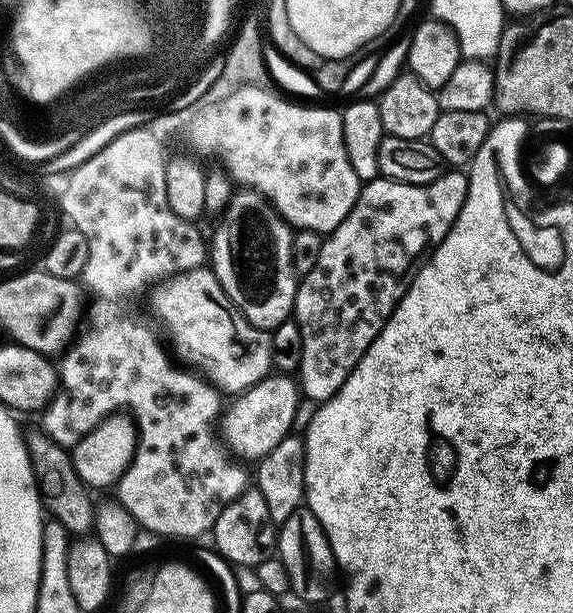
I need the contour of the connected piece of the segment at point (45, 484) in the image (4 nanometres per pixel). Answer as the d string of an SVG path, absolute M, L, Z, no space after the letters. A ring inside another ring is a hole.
M36 431L31 434L28 433L27 443L29 454L33 457L33 472L37 475L37 487L40 491L44 507L47 509L48 515L52 519L58 520L74 537L88 537L95 528L95 500L89 497L92 496L90 489L86 488L84 482L79 478L73 465L72 455L62 445L54 444L44 431Z

